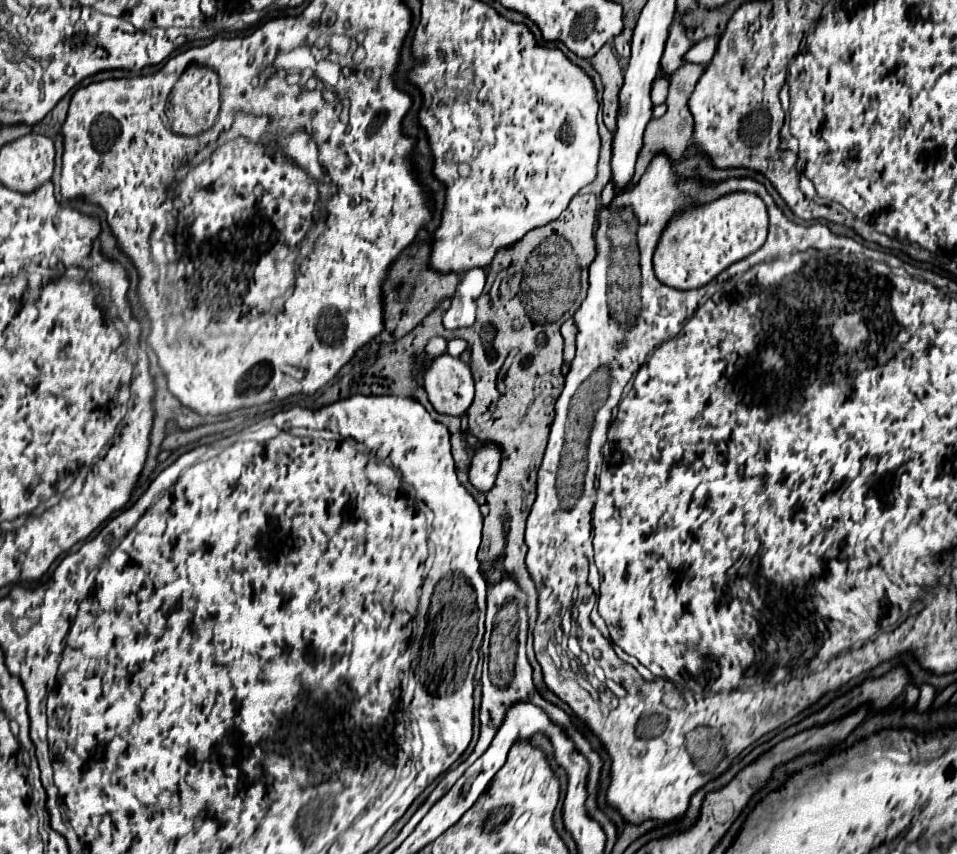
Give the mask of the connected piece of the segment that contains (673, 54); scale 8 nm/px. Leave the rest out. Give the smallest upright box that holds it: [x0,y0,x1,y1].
[662,23,694,79]

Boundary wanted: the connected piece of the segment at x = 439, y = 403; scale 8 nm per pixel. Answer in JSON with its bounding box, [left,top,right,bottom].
[424,349,474,415]

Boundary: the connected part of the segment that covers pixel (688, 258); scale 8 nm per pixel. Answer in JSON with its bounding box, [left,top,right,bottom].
[654,193,768,289]

